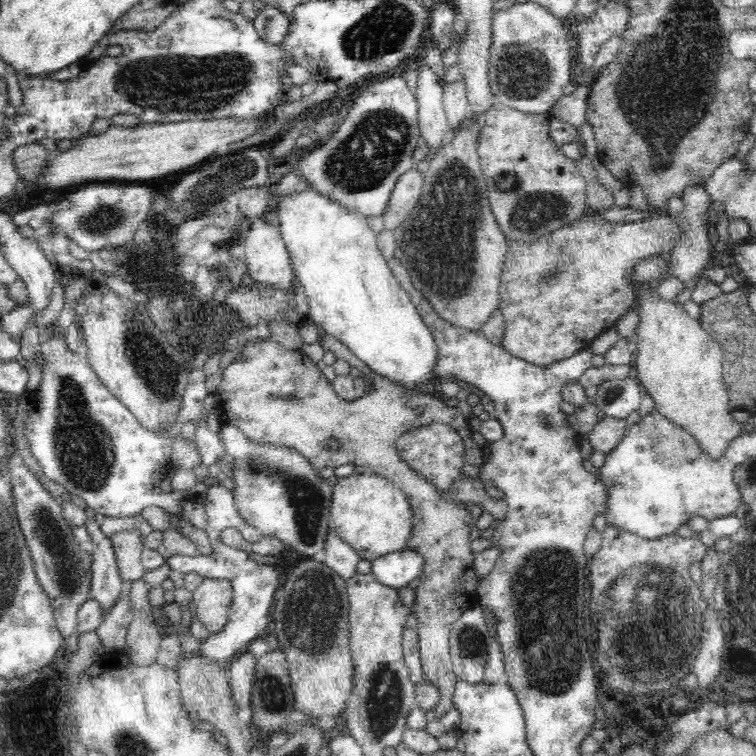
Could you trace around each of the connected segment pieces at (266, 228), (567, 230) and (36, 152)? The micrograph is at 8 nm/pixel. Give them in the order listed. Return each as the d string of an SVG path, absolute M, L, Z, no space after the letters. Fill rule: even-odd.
M258 218L246 224L246 227L242 243L249 275L255 282L265 283L280 291L287 291L287 294L293 294L295 274L293 265L290 264L291 256L286 249L285 241L282 240L279 226Z
M589 210L581 217L578 217L578 220L567 225L562 225L560 228L554 229L554 232L546 233L536 240L509 241L499 286L499 309L505 320L504 336L502 336L500 345L509 353L513 353L514 356L521 357L522 360L527 360L537 365L557 363L560 360L566 360L570 358L570 356L574 356L574 353L588 349L592 341L598 338L599 334L602 334L604 330L614 327L616 320L618 320L620 316L624 316L628 310L632 310L628 308L628 306L632 306L635 300L634 285L632 277L630 277L630 272L633 271L634 266L647 256L652 256L654 254L665 254L668 256L671 250L677 245L677 238L681 235L682 227L677 217L660 215L660 213L658 213L658 216L648 218L648 220L644 222L617 223L600 219L598 210Z
M39 143L25 144L16 148L12 154L12 161L22 179L35 179L40 176L49 162L44 146Z

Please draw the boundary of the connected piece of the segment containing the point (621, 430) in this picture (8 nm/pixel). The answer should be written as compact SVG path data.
M606 416L604 420L600 420L594 428L586 434L586 438L590 439L594 451L602 452L608 455L618 447L622 438L626 436L629 425L626 419L618 419Z

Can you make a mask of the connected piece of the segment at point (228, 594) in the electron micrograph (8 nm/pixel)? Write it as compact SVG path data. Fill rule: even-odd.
M204 579L202 584L192 592L191 609L200 621L216 635L225 628L230 618L230 605L233 599L233 587L226 579Z

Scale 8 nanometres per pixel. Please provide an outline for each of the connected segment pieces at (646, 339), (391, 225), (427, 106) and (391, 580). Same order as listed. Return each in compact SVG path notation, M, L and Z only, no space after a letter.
M642 286L638 290L638 298L642 298L640 322L635 329L638 356L632 362L636 364L632 375L641 386L644 386L644 392L654 400L658 412L673 424L678 424L682 429L693 433L710 458L719 457L727 445L741 433L741 424L732 417L734 408L730 405L727 387L722 381L722 348L698 319L688 318L682 304L662 299L654 286Z
M408 176L398 180L398 184L390 195L390 204L386 206L386 212L382 214L386 230L393 231L406 220L420 200L424 182L424 178L418 178L418 176Z
M426 62L419 66L416 100L418 103L421 139L428 143L431 153L444 146L450 135L448 119L443 107L443 83Z
M406 548L373 560L370 573L382 581L382 584L400 589L418 578L424 566L425 556L417 549Z

